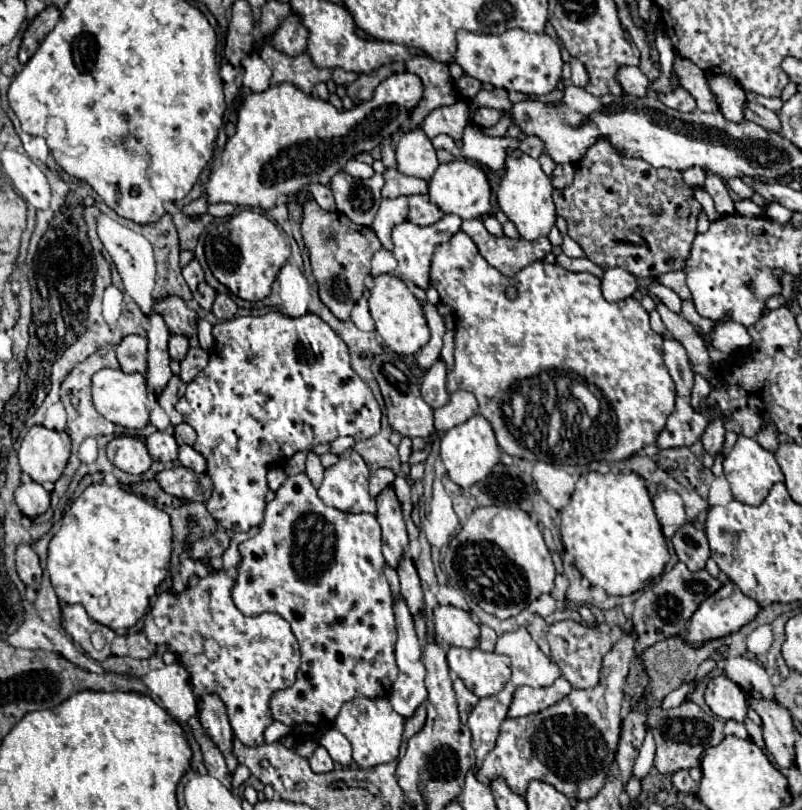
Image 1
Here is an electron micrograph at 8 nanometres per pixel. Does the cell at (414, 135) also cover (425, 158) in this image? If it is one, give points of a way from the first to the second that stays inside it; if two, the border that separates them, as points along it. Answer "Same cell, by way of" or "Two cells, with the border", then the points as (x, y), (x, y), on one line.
Same cell, by way of (421, 163)

